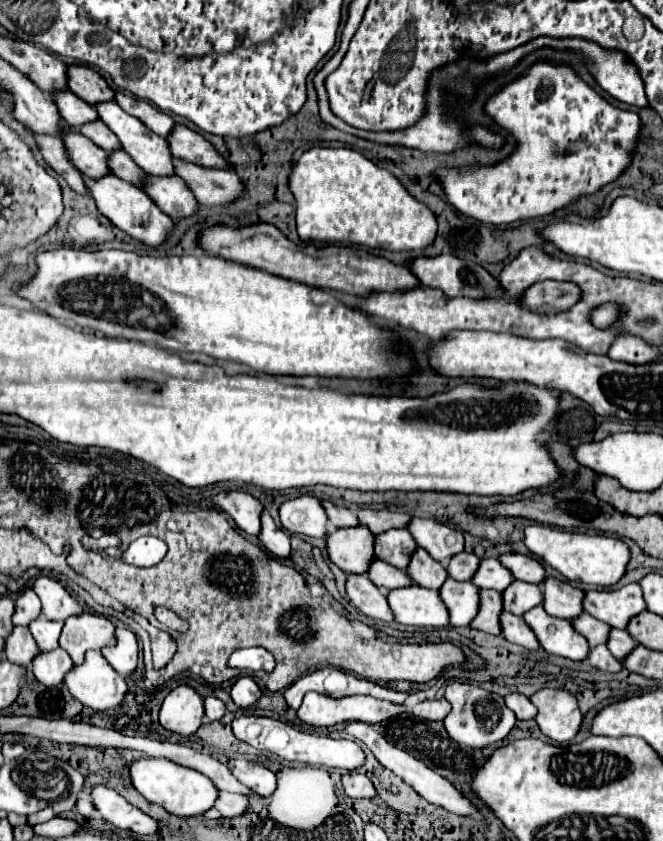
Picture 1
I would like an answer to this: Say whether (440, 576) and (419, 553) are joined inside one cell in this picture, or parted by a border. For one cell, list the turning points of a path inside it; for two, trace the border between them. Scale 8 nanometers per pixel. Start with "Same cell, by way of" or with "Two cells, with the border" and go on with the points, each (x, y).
Same cell, by way of (428, 566)

